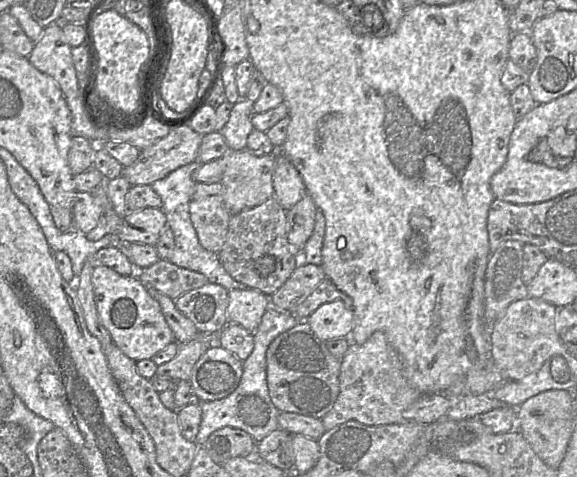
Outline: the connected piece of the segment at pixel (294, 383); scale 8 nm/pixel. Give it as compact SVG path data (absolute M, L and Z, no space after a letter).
M299 321L279 334L266 352L267 385L272 403L280 412L322 419L333 407L340 391L341 360L327 349L307 321Z

